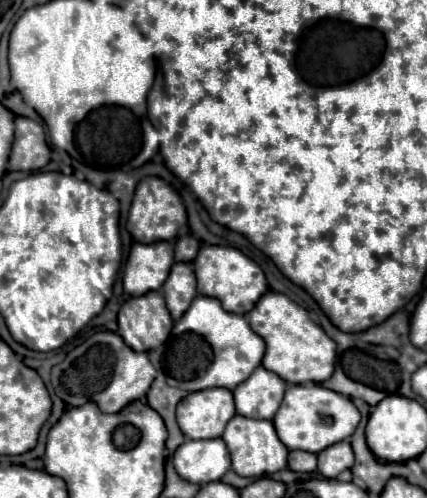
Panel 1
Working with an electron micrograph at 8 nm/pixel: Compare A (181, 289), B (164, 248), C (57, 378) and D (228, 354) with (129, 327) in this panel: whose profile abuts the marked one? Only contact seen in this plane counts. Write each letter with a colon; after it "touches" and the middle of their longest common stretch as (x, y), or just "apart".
A: touches (166, 306)
B: touches (145, 293)
C: touches (128, 344)
D: touches (169, 333)

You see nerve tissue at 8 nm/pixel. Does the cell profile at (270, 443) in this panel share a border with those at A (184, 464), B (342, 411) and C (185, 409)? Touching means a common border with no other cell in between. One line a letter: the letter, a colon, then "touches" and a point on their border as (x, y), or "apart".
A: touches (227, 450)
B: touches (278, 436)
C: touches (227, 423)

